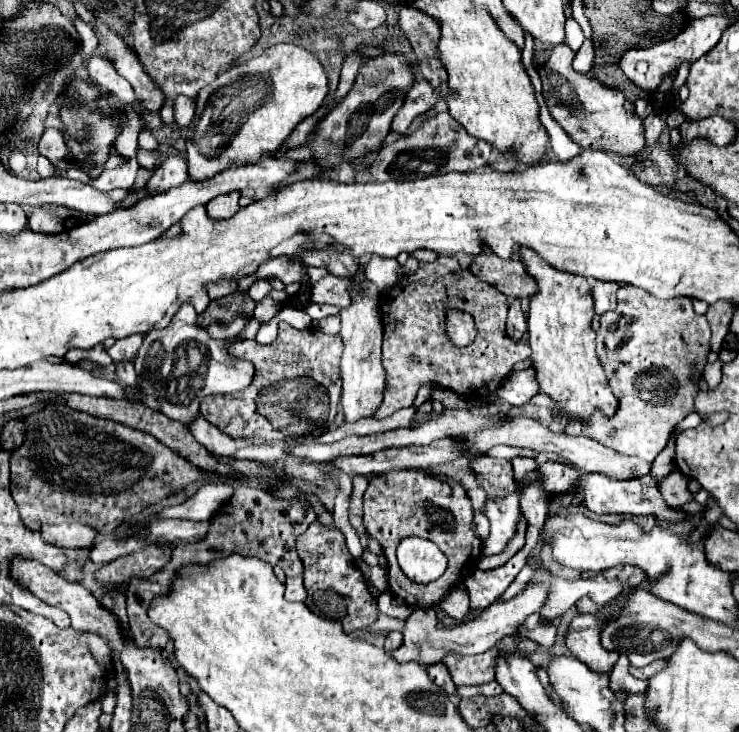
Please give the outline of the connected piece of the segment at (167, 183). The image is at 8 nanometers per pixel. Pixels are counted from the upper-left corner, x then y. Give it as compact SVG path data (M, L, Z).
M182 151L180 155L168 155L158 165L158 169L154 171L154 175L150 177L150 183L146 187L154 195L154 193L166 191L170 187L178 187L186 179L188 179L188 175L186 175L186 153Z

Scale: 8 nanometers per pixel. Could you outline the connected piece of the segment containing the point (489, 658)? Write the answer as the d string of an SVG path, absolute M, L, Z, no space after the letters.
M514 637L500 639L500 643L496 643L496 647L488 649L482 655L474 655L474 657L450 651L442 663L448 667L450 677L456 685L488 683L496 677L496 651L500 651L500 647L516 647Z

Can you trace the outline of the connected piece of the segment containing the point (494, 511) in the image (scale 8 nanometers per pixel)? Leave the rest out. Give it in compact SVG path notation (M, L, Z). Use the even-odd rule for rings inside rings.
M508 495L506 499L498 501L488 501L484 507L484 515L490 521L490 537L484 541L482 553L502 553L508 541L516 535L518 521L522 517L518 495Z

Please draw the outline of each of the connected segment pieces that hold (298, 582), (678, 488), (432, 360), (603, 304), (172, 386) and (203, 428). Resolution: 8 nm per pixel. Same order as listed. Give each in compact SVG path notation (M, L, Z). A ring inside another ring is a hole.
M302 577L286 579L286 593L284 593L284 597L288 601L304 601L306 599L306 589L302 585Z
M674 471L674 475L668 475L666 481L662 485L658 485L658 489L660 489L660 493L662 493L662 497L666 499L668 505L680 507L684 503L694 501L692 499L692 493L686 487L686 483L688 483L688 479L682 473Z
M440 255L434 263L420 263L418 271L414 275L402 277L390 291L382 295L382 317L384 317L384 349L382 349L382 363L386 369L386 391L384 391L384 401L376 413L378 419L392 415L398 409L412 407L416 391L420 385L430 383L438 385L444 389L452 389L462 397L478 399L494 393L500 383L512 373L512 367L524 359L530 357L530 347L522 343L514 343L506 335L506 313L508 313L508 303L506 297L494 289L492 285L476 279L468 269L462 269L456 261L454 255ZM450 309L460 309L466 311L474 317L476 327L478 327L478 337L472 345L468 347L454 347L444 331L444 315Z
M590 279L590 287L592 287L590 291L592 291L596 315L604 315L607 311L612 311L616 308L617 283Z
M190 305L182 307L166 329L152 329L144 333L144 343L134 359L134 369L136 375L140 375L138 391L160 399L160 411L184 425L198 415L198 407L204 397L242 391L254 379L254 365L232 357L222 347L222 341L212 339L208 331L198 325L196 311Z
M202 415L196 417L196 423L192 423L188 431L194 435L194 439L200 445L204 445L214 455L232 457L236 453L236 441L224 435L222 431L218 431L218 427L212 427L212 423L208 423Z

